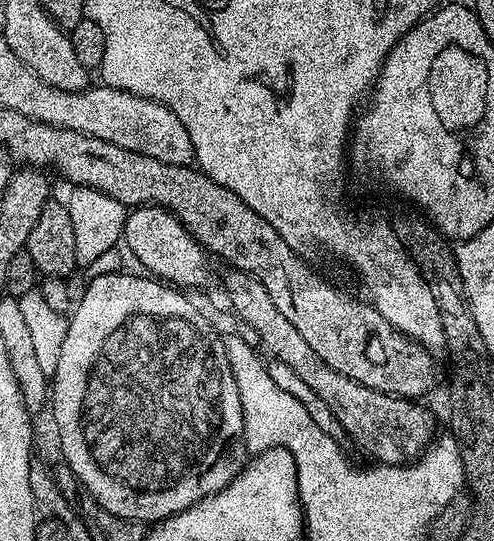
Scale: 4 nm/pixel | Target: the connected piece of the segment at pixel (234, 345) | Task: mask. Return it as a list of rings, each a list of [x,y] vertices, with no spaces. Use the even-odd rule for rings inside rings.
[[[223,329],[222,338],[232,379],[236,383],[235,398],[238,400],[244,418],[243,439],[249,452],[259,453],[271,447],[286,447],[289,443],[297,443],[304,437],[301,430],[292,435],[292,419],[296,419],[297,428],[308,428],[310,416],[306,413],[303,403],[296,400],[290,393],[278,389],[274,380],[267,372],[268,364],[256,353],[257,348],[247,343],[240,336],[240,332]]]

